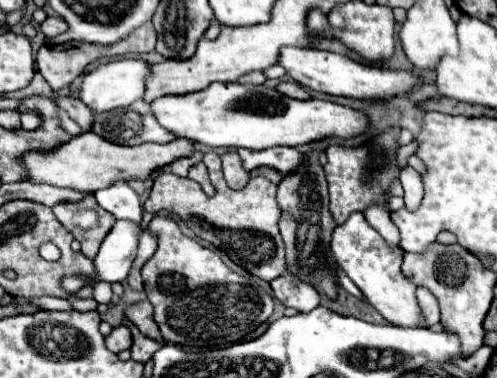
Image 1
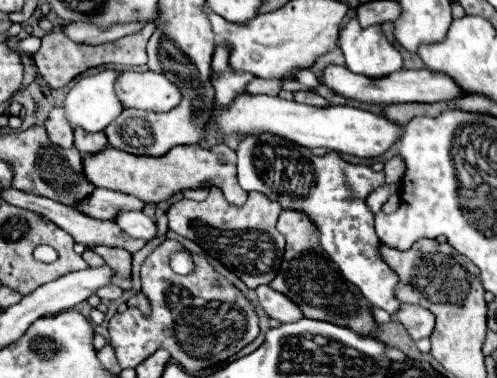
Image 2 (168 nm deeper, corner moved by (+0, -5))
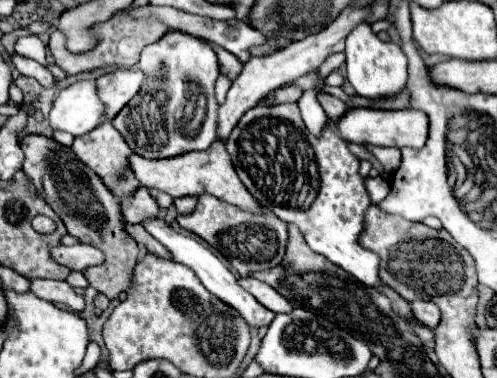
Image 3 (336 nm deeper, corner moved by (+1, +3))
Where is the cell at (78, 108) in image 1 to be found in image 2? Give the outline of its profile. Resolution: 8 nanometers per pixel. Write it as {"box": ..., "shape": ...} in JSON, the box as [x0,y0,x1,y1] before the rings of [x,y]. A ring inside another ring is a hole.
{"box":[74,128,110,156],"shape":[[[78,128],[78,132],[74,132],[74,146],[78,148],[78,152],[82,156],[90,156],[90,154],[102,152],[110,144],[108,144],[106,134],[88,134],[88,132],[82,132]]]}

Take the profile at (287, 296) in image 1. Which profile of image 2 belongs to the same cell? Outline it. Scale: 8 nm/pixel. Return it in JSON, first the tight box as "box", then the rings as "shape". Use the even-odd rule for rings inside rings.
{"box":[256,286,302,322],"shape":[[[258,286],[256,296],[258,296],[258,302],[264,308],[266,316],[270,316],[274,320],[296,322],[302,318],[300,308],[292,300],[286,300],[286,296],[282,296],[280,292],[272,292],[270,286]]]}

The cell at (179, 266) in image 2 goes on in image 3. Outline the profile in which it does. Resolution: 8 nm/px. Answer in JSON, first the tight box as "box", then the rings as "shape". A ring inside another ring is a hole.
{"box":[141,218,275,328],"shape":[[[161,218],[143,220],[141,224],[143,224],[143,228],[145,228],[151,236],[155,236],[155,240],[159,240],[159,242],[169,250],[171,260],[175,260],[175,262],[185,264],[187,268],[191,268],[191,270],[197,274],[197,278],[203,282],[203,286],[205,286],[211,294],[215,294],[217,298],[225,300],[225,304],[233,306],[233,308],[247,320],[249,326],[257,326],[257,328],[259,328],[259,326],[271,324],[271,320],[275,318],[275,314],[273,314],[271,310],[267,310],[265,306],[261,306],[249,292],[245,292],[245,290],[239,286],[235,274],[233,274],[209,248],[201,246],[197,240],[193,240],[193,238],[181,234],[181,232],[175,232],[175,230],[173,230],[165,220],[161,220]]]}

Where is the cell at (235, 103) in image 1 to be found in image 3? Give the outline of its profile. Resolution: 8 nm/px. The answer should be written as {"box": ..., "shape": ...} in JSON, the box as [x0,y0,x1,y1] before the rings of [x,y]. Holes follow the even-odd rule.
{"box":[327,108,427,148],"shape":[[[349,108],[345,116],[337,118],[335,122],[327,124],[333,126],[337,132],[341,132],[341,138],[347,140],[349,144],[359,144],[359,146],[411,146],[411,148],[421,148],[427,140],[427,116],[425,112],[407,108],[407,110],[371,110],[371,108]]]}

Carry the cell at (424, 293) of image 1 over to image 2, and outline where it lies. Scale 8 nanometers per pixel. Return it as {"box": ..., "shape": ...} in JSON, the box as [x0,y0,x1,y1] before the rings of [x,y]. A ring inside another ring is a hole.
{"box":[396,304,434,340],"shape":[[[402,304],[396,312],[398,320],[406,326],[406,330],[410,332],[410,336],[414,340],[420,338],[428,338],[434,330],[434,314],[422,306],[410,306],[410,304]]]}

